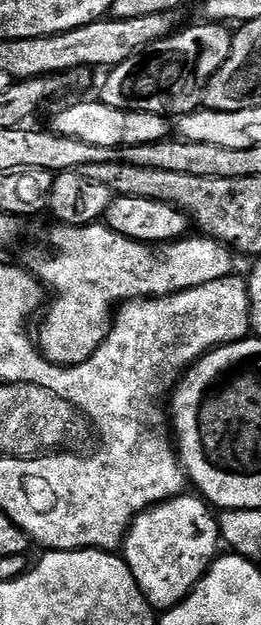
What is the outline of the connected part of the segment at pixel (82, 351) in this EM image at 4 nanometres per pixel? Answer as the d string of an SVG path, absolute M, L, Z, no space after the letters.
M101 222L87 227L54 225L50 231L50 247L32 248L24 262L25 270L43 288L50 290L51 287L55 291L36 334L36 346L42 356L56 367L80 365L108 337L119 305L136 299L175 295L235 274L236 255L227 244L209 237L190 238L183 237L165 245L147 245L124 237Z

